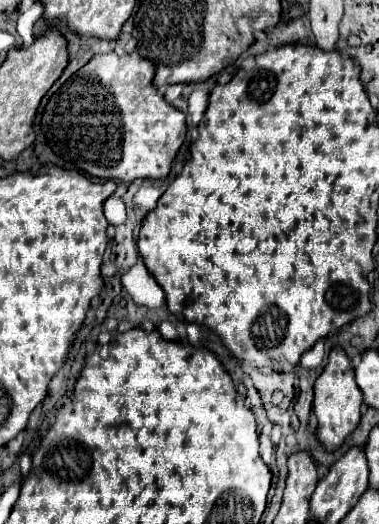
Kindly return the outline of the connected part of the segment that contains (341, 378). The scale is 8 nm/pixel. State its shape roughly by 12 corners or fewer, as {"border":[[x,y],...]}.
{"border":[[340,347],[314,383],[316,437],[336,451],[358,427],[362,391]]}

